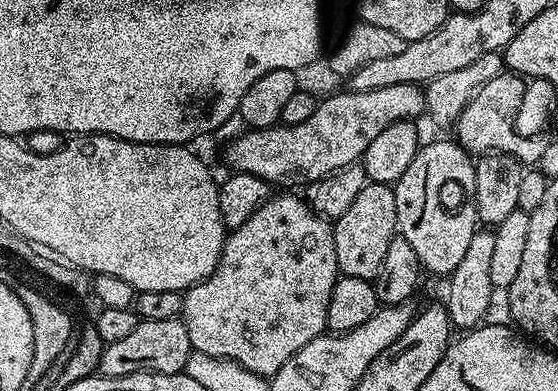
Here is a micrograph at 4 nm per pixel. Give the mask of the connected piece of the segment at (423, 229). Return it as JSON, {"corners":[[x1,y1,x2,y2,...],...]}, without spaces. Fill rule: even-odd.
{"corners":[[456,139,433,140,422,143,417,149,415,158,407,170,392,185,395,194,395,214,397,230,400,236,407,238,407,243,419,254,419,262,426,273,434,272,441,278,448,277,450,272,463,262,463,253,467,250,471,238,479,230,477,211,475,210,475,160,466,152]]}

